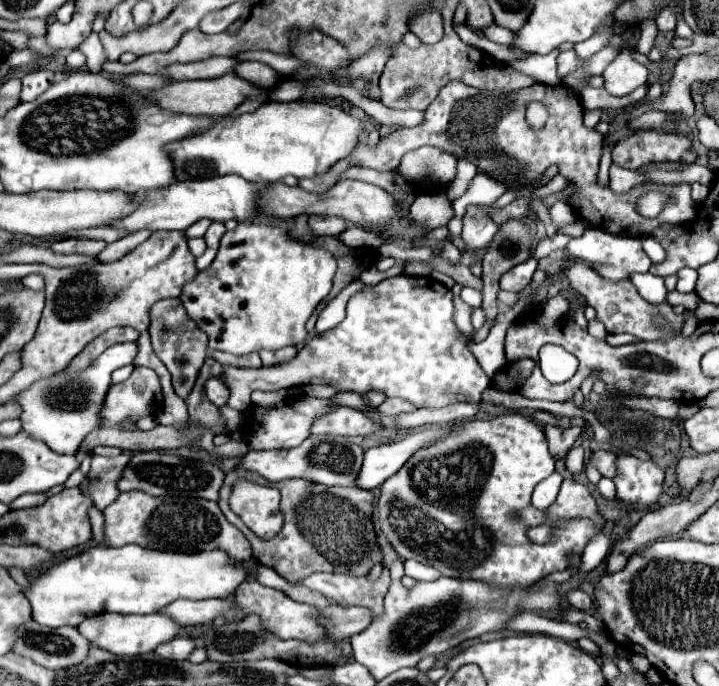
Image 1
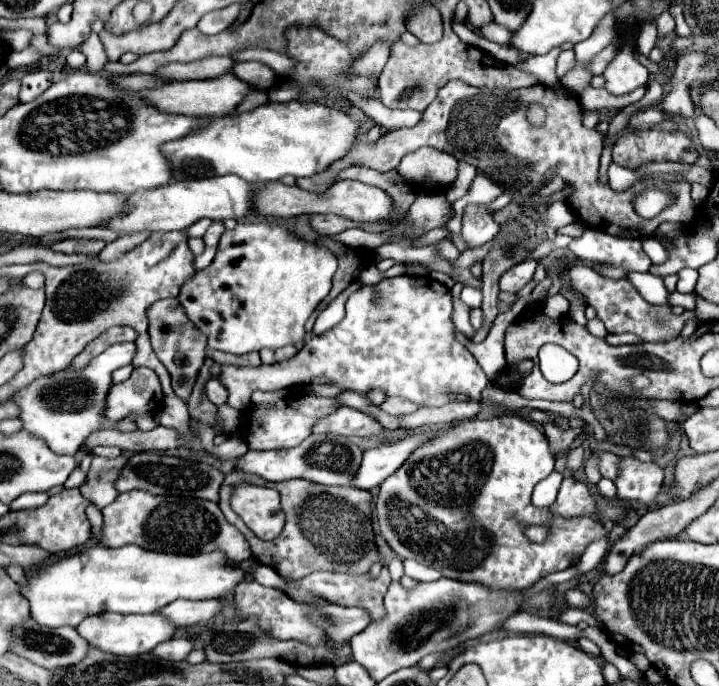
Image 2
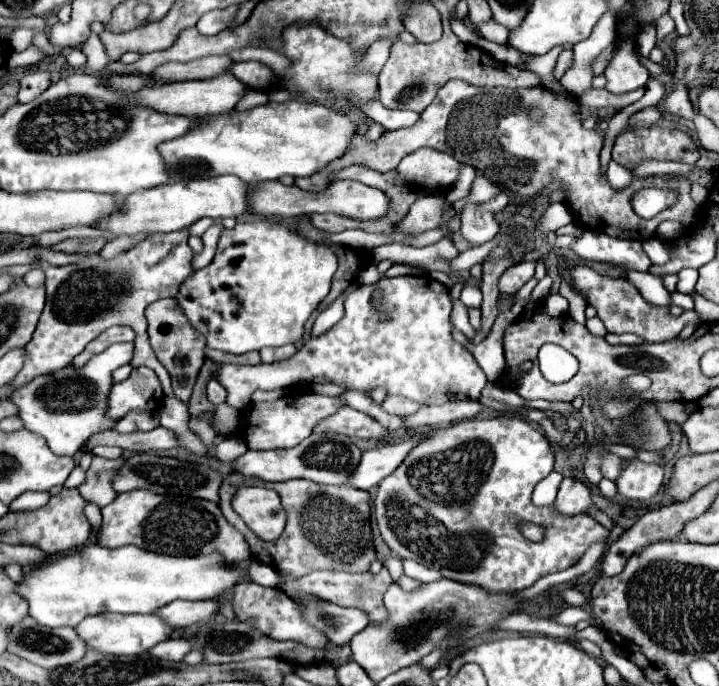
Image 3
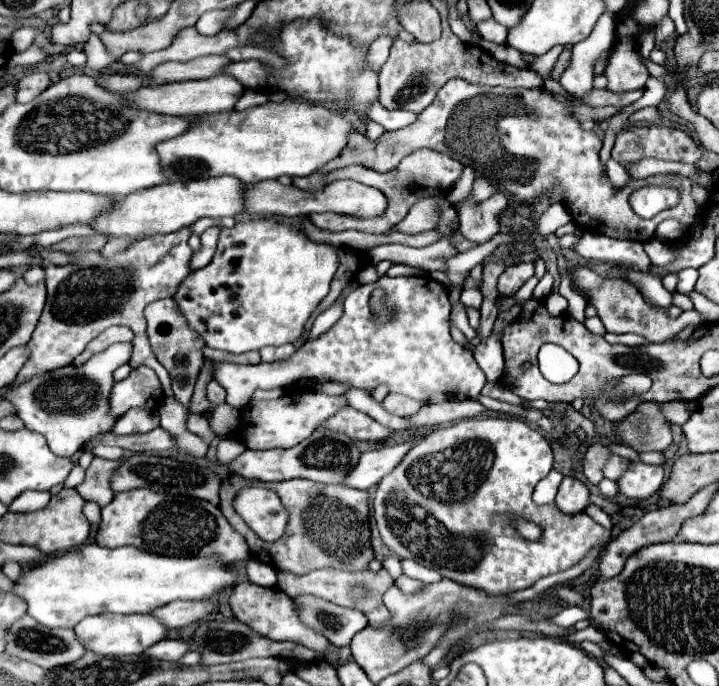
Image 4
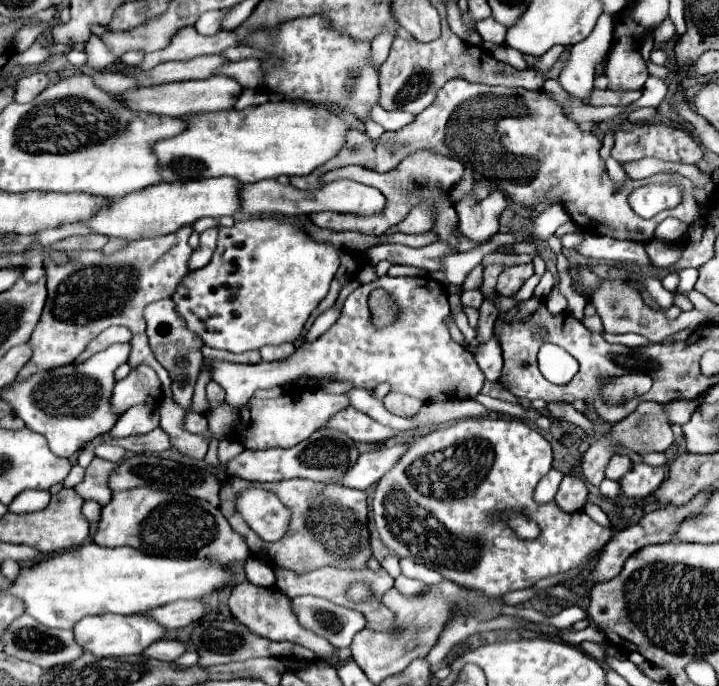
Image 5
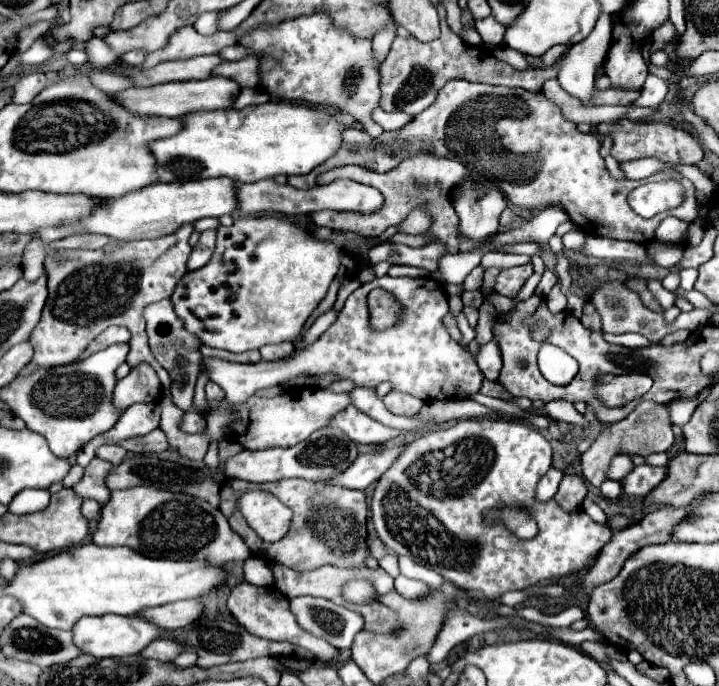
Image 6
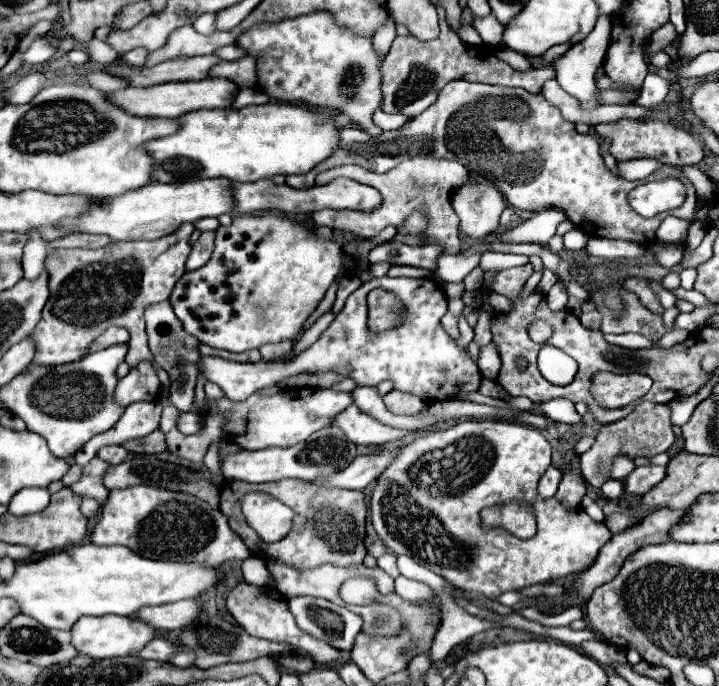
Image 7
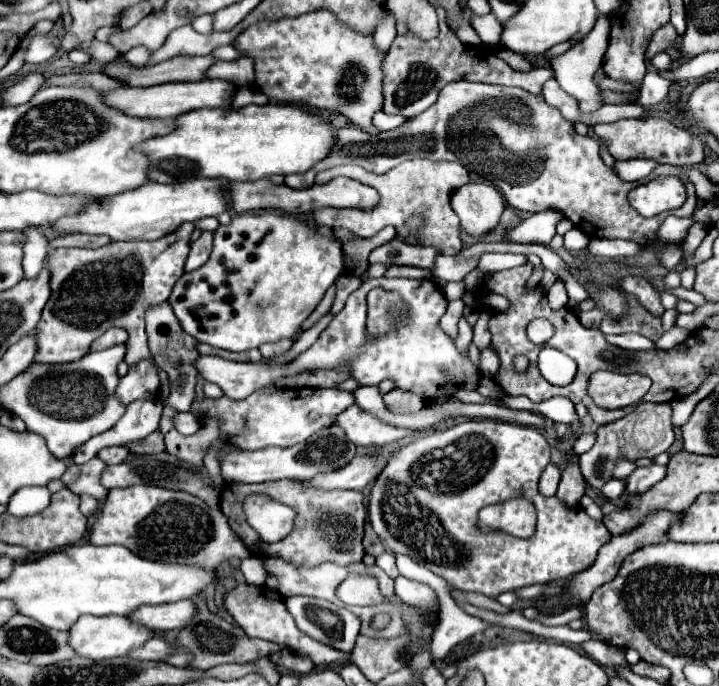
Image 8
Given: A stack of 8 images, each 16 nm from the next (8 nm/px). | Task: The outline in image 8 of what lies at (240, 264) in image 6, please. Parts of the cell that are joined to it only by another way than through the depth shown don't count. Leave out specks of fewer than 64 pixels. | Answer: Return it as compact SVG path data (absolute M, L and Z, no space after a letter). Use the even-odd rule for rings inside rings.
M262 212L234 216L232 224L218 226L210 260L196 272L184 274L168 298L182 328L198 342L230 352L244 352L266 342L296 338L302 322L314 312L326 290L344 268L342 246L334 238L320 236L314 226L286 214Z

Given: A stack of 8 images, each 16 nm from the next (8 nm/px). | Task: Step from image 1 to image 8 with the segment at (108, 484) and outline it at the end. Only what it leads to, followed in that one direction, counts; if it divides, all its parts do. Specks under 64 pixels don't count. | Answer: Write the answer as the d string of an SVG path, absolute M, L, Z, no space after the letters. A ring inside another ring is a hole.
M92 458L88 464L82 466L80 478L76 482L72 482L68 488L74 494L88 494L92 498L96 498L98 502L104 502L108 496L108 490L100 484L100 476L106 470L108 464L104 464L100 458Z

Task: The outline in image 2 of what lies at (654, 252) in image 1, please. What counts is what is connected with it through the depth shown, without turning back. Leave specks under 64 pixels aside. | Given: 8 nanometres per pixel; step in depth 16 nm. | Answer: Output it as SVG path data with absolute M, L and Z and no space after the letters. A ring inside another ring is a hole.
M644 238L642 240L642 248L648 254L648 258L652 260L652 264L662 264L662 260L668 256L664 246L660 242L656 242L654 238Z

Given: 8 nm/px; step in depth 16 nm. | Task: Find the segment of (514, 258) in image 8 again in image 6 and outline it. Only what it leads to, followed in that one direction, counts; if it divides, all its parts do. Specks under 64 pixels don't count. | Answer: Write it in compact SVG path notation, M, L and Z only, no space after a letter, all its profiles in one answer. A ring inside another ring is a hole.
M488 252L481 259L481 267L486 270L489 267L497 267L500 269L511 268L523 264L530 263L531 256L525 254L511 254L501 252Z

